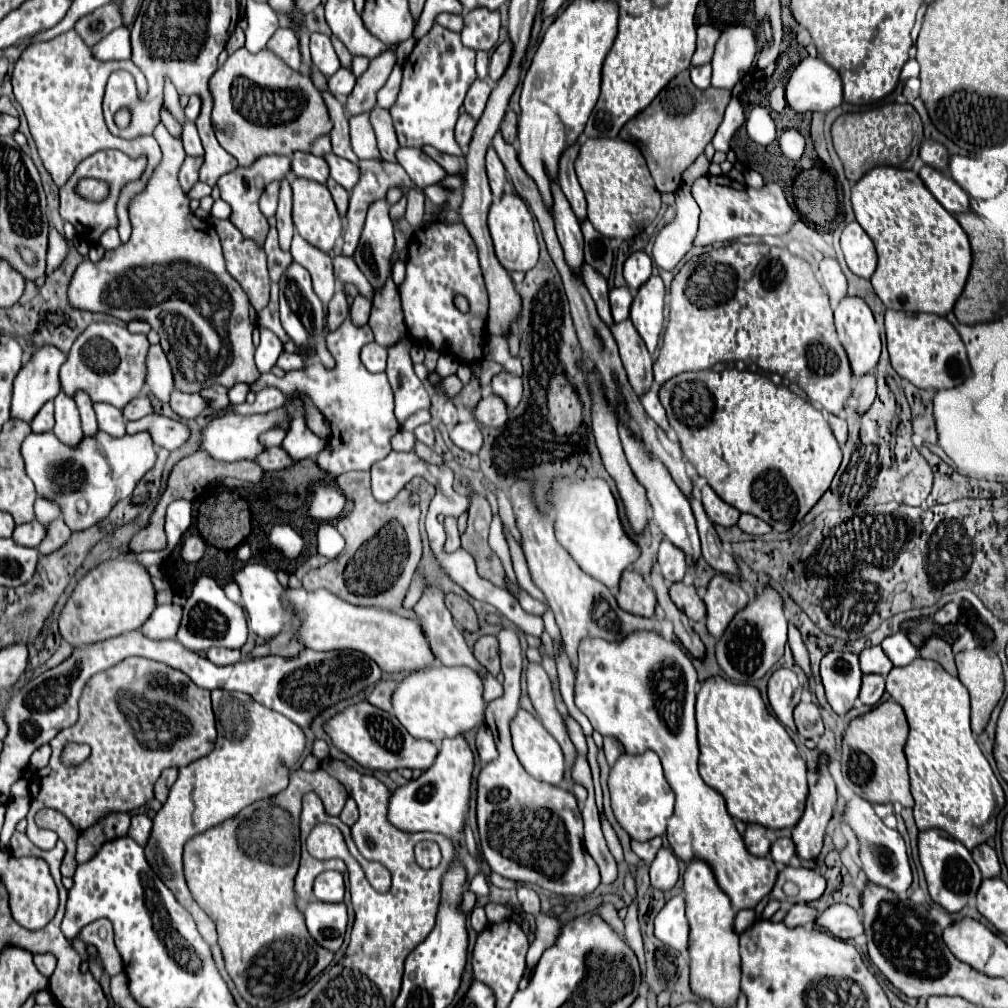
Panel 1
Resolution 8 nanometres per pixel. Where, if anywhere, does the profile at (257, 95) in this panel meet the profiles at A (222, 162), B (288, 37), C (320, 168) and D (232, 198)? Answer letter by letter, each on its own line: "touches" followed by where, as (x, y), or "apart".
A: touches (222, 146)
B: touches (281, 60)
C: touches (298, 151)
D: touches (263, 155)

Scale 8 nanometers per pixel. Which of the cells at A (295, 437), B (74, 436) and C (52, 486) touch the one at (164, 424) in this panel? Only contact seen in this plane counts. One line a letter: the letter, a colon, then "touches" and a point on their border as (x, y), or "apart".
A: apart
B: apart
C: touches (145, 432)

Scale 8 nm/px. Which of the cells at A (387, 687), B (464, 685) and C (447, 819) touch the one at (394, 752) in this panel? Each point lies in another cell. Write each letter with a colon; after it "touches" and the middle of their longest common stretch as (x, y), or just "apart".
A: touches (378, 707)
B: touches (411, 733)
C: touches (434, 760)

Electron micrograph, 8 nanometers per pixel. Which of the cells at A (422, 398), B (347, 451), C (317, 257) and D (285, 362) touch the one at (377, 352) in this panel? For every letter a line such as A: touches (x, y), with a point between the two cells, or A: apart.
A: touches (386, 360)
B: touches (363, 363)
C: apart
D: apart

